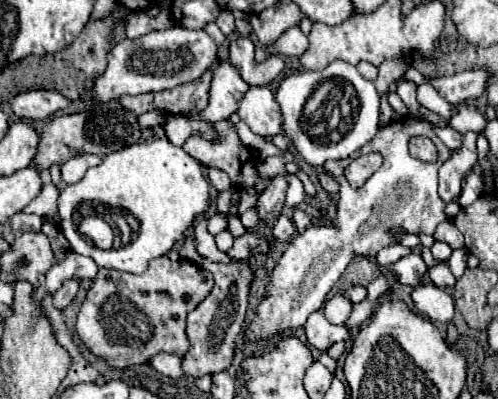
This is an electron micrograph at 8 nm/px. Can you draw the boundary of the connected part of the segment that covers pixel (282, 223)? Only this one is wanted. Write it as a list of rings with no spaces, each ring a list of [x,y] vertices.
[[[279,215],[279,217],[277,217],[277,223],[275,223],[275,227],[273,227],[273,239],[275,239],[275,241],[285,241],[285,239],[289,239],[293,233],[295,233],[293,221],[291,221],[289,217],[285,217],[285,215]]]

